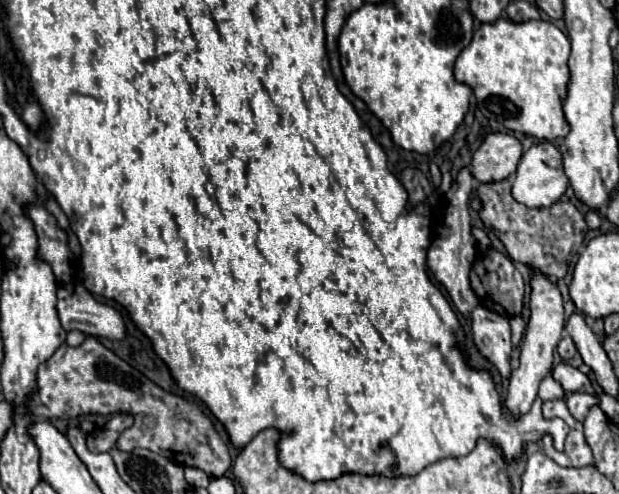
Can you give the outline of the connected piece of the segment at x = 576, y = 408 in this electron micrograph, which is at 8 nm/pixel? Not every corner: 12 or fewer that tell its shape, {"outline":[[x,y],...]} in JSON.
{"outline":[[587,393],[567,395],[569,413],[583,423],[587,409],[599,397]]}

